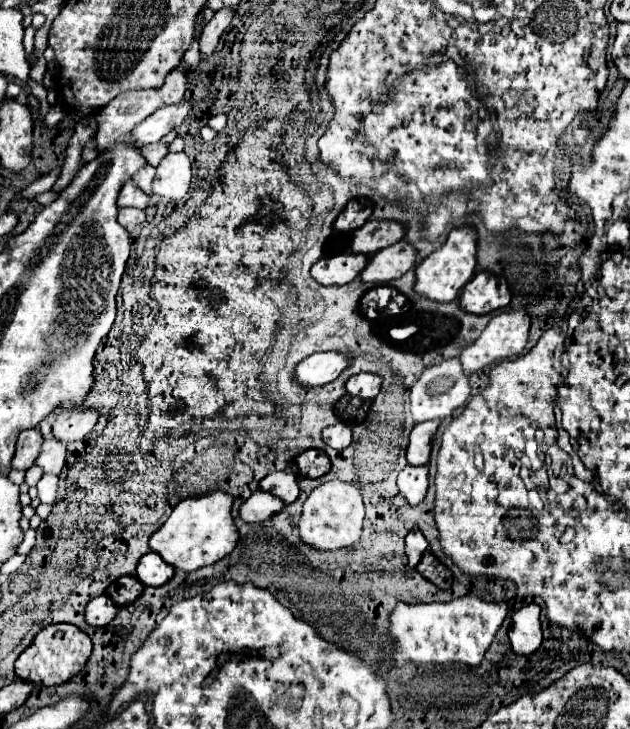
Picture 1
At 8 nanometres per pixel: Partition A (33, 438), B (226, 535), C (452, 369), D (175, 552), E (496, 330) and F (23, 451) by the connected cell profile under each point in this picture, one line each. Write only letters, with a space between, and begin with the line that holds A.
A F
B D
C
E

